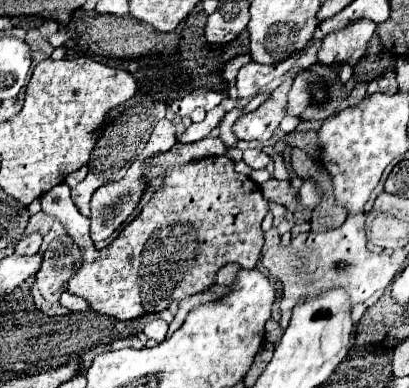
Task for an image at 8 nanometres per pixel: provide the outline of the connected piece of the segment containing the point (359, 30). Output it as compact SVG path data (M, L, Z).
M356 19L356 21L348 23L348 25L344 25L342 29L336 29L336 31L332 31L332 33L328 33L328 35L324 37L322 49L320 49L320 53L318 53L318 61L320 61L322 65L332 65L334 61L356 65L358 59L364 55L366 45L368 45L368 41L370 41L374 29L376 29L376 23L374 23L374 21L370 21L370 19Z

